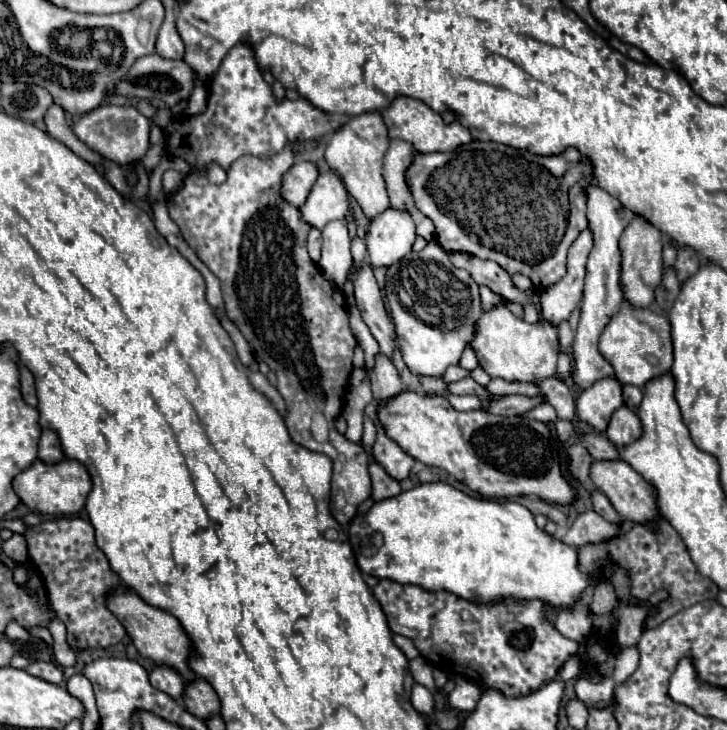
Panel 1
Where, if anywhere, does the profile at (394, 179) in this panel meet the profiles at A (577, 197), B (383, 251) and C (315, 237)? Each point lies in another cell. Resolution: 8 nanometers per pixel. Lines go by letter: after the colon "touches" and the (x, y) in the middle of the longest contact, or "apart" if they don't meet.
A: touches (407, 183)
B: touches (403, 210)
C: apart

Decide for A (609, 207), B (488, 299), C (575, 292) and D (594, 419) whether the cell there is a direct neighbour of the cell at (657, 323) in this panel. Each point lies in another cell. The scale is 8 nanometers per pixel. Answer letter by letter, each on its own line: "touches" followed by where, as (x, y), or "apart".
A: touches (601, 334)
B: apart
C: apart
D: touches (618, 381)

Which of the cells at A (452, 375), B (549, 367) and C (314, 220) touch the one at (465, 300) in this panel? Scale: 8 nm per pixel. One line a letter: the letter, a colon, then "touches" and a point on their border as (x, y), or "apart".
A: touches (449, 366)
B: touches (475, 327)
C: apart

